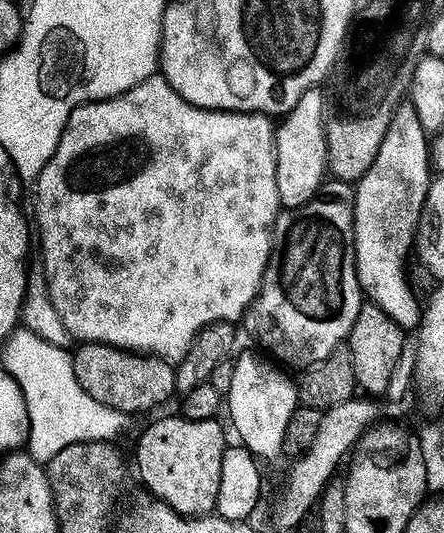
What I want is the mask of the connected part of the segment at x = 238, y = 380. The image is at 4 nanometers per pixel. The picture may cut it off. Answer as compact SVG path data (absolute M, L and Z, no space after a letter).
M257 354L236 355L231 388L227 395L227 410L229 406L229 418L241 437L238 438L240 445L247 447L254 458L266 460L265 458L273 458L277 453L282 453L287 424L299 405L299 399L296 381L292 377L289 379L280 365Z

